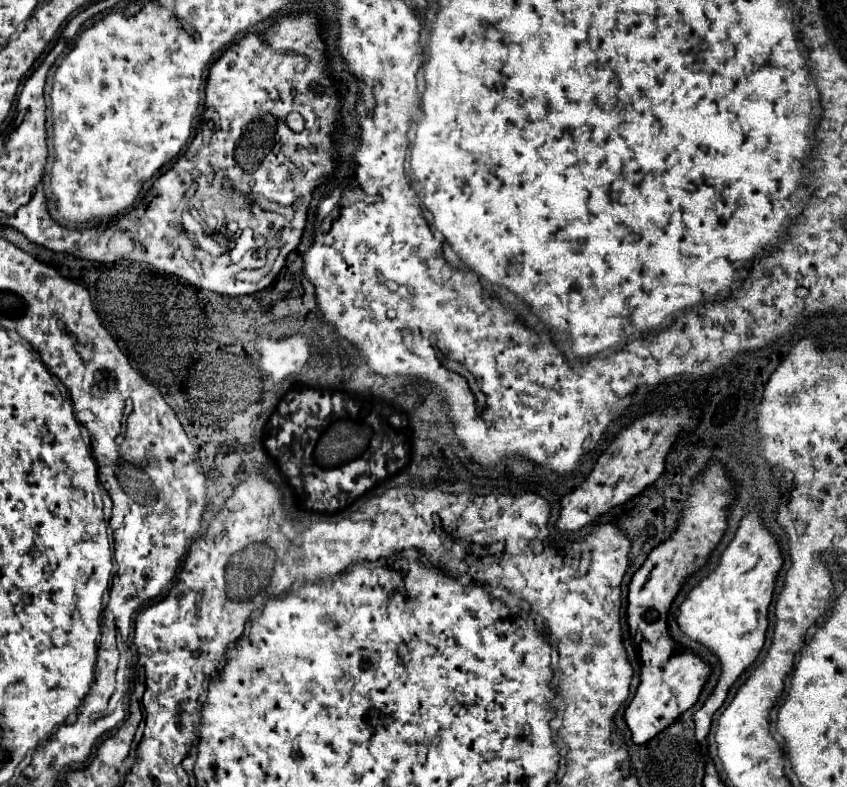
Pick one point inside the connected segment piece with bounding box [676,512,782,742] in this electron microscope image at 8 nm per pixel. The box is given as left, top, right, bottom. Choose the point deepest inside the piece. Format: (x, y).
(727, 612)

